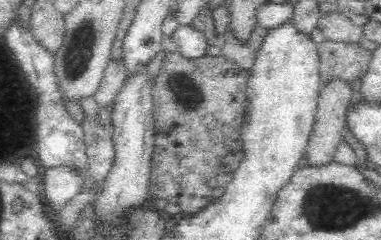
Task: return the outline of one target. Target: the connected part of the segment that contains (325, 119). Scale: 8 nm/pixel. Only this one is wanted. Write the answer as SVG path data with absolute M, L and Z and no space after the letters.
M332 80L321 88L313 131L305 153L308 167L322 168L334 162L334 152L345 127L352 87L344 80Z

